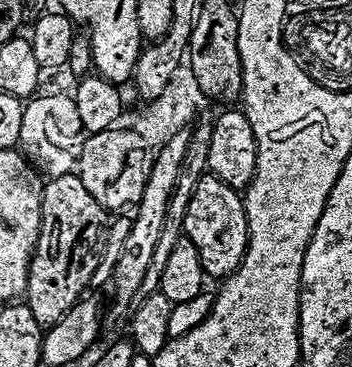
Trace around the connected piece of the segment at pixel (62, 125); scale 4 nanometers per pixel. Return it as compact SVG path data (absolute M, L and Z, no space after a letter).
M41 93L24 104L18 144L22 154L37 164L42 174L53 178L68 175L74 170L74 151L83 132L84 127L79 118L79 109L74 96L63 93L53 95Z

